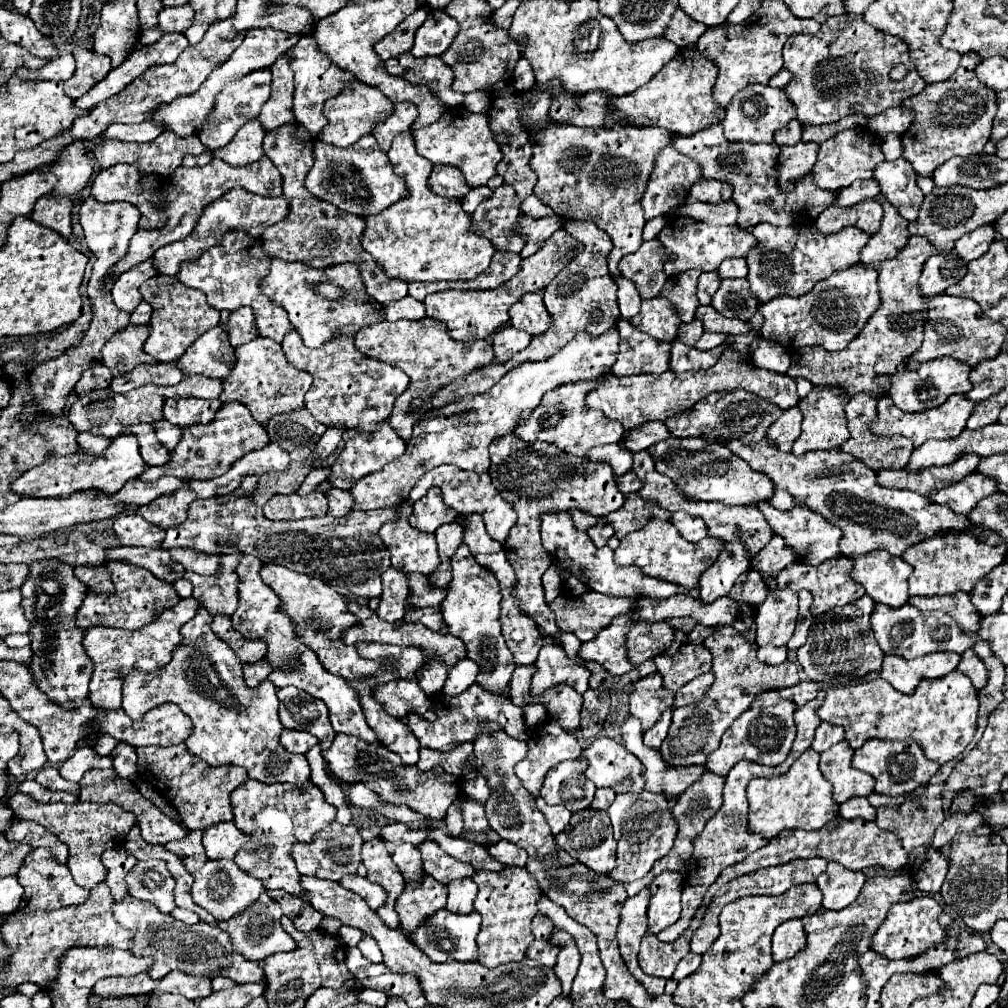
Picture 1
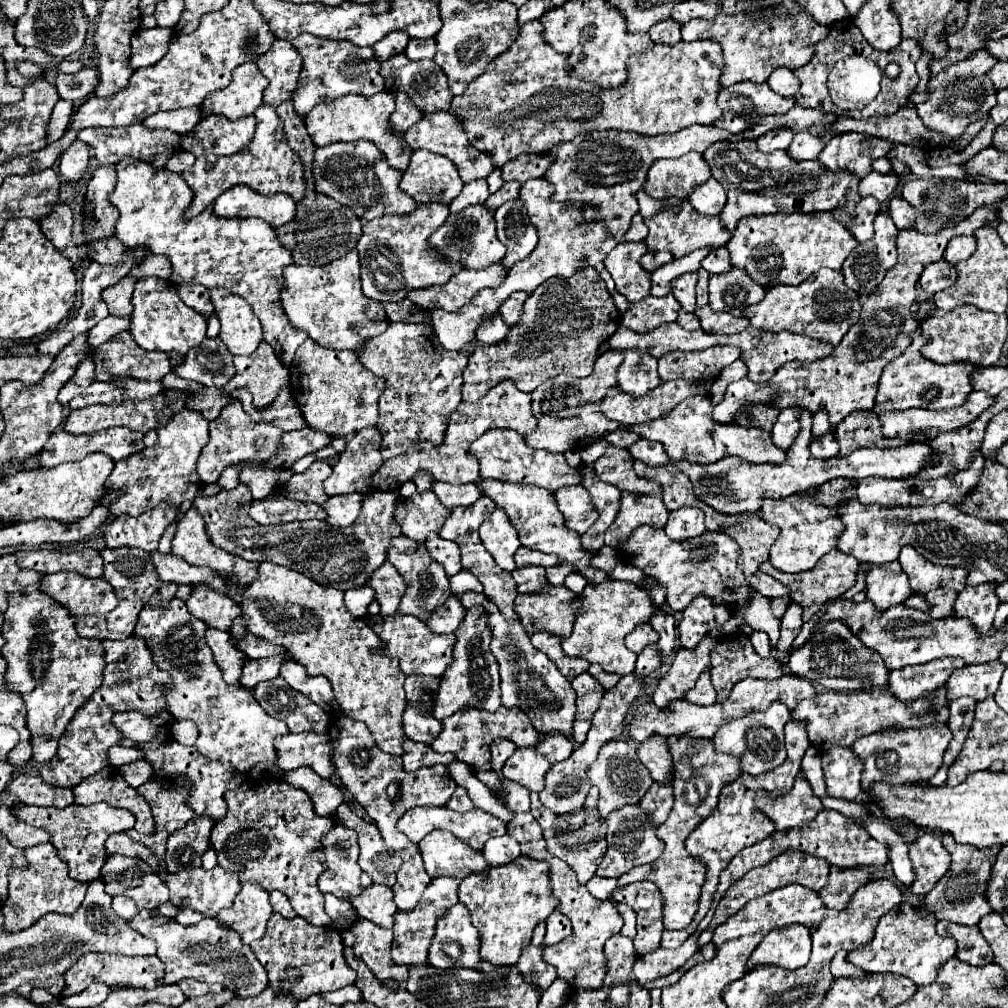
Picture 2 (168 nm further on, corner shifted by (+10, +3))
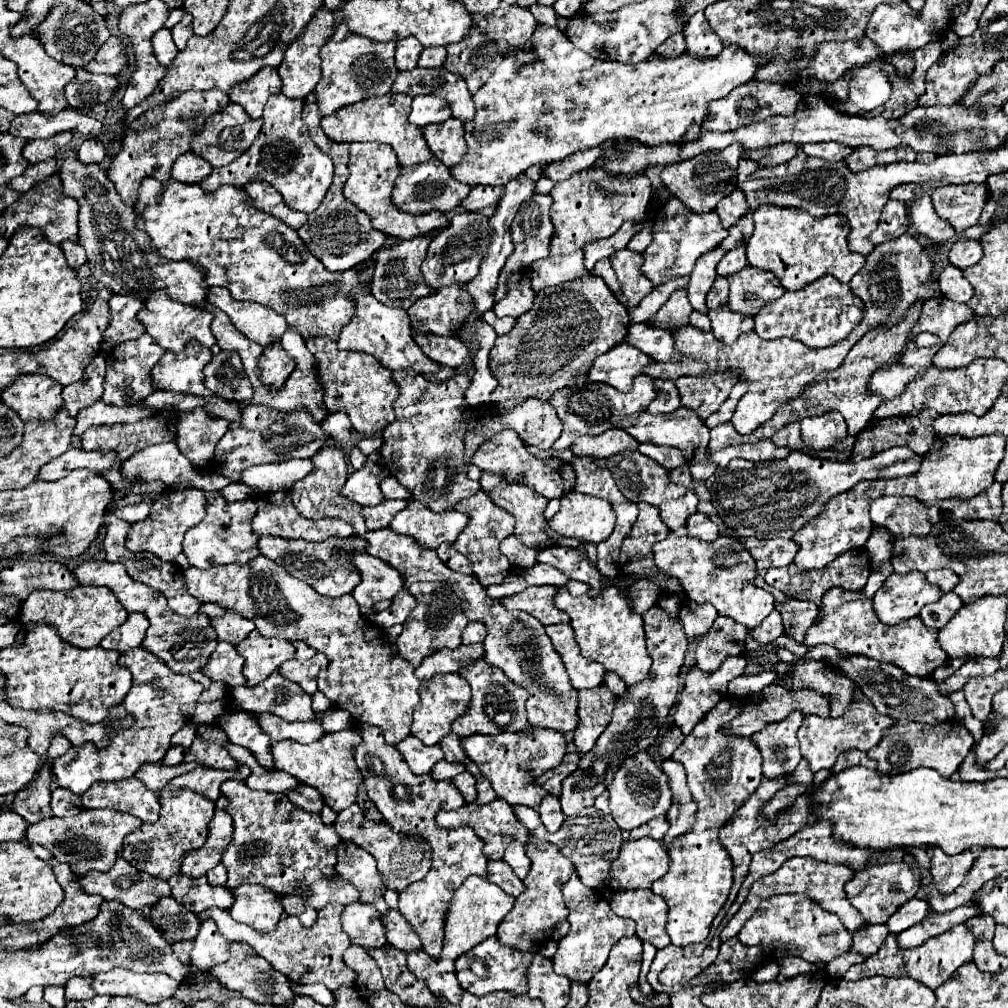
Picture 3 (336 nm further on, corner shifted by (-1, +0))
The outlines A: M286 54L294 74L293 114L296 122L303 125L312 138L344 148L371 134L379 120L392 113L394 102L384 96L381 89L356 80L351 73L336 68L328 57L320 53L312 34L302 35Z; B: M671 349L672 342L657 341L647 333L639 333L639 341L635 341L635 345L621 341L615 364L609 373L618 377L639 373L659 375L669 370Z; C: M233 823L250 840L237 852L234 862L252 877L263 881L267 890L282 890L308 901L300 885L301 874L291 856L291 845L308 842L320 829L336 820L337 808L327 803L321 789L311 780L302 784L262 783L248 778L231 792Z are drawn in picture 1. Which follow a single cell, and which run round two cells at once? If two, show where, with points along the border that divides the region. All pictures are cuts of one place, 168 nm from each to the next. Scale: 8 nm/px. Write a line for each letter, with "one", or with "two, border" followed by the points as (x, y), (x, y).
A: two, border (355, 80), (348, 81), (323, 105), (322, 113), (327, 121), (318, 138)
B: one
C: one

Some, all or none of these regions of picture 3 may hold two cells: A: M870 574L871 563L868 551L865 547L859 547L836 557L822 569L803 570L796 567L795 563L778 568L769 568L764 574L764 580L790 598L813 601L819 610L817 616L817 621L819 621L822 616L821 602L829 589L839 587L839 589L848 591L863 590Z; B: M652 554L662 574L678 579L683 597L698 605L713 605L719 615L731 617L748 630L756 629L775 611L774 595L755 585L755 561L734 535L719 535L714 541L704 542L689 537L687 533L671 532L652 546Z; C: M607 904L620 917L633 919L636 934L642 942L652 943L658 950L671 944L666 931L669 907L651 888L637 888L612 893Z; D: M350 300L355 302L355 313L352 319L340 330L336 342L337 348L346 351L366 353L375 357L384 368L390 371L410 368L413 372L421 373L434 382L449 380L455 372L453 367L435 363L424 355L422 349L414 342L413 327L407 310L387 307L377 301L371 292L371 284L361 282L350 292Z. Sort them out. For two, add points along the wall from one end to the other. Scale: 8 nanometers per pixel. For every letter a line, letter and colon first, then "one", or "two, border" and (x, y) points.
A: one
B: one
C: one
D: one

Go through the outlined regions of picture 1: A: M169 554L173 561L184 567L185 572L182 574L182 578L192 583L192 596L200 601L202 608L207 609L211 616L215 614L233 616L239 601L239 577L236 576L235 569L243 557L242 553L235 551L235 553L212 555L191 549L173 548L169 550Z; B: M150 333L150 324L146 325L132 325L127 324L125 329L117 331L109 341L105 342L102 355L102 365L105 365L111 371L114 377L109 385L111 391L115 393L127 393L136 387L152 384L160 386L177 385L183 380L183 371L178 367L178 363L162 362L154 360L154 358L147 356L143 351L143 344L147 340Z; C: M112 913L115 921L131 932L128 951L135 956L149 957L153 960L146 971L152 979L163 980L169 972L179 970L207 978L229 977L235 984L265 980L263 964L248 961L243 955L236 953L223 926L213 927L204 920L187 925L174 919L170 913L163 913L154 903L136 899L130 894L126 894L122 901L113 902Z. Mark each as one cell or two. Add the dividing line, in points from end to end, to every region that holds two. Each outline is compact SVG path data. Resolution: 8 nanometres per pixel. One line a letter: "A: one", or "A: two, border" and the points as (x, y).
A: two, border (218, 555), (218, 567), (212, 574), (199, 574), (187, 569), (185, 571)
B: two, border (154, 361), (141, 362), (128, 372), (114, 377)
C: one

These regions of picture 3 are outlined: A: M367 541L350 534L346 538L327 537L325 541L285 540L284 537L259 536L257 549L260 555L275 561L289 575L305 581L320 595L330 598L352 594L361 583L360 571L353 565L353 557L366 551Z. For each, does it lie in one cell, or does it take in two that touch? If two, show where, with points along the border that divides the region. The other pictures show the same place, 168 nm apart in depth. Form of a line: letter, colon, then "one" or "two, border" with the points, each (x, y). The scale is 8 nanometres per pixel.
A: one

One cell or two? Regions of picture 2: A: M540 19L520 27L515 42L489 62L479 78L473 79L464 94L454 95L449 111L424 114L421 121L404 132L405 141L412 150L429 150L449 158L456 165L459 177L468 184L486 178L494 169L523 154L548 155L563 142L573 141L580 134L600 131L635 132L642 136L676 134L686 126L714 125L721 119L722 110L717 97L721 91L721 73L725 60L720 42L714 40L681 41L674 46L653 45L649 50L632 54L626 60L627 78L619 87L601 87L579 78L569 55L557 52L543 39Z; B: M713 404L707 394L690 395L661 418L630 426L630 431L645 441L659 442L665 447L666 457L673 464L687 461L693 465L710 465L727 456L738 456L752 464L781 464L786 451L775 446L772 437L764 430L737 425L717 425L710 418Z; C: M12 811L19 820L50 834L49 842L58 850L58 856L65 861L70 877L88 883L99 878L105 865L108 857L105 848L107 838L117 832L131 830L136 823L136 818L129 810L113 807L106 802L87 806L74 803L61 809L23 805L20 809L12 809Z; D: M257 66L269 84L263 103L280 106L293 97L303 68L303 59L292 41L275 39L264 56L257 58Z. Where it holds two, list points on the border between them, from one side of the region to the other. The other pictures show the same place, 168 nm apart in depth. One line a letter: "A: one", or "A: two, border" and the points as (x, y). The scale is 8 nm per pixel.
A: two, border (449, 110), (461, 125), (468, 141), (481, 152), (486, 152), (489, 155), (494, 168)
B: one
C: one
D: one

